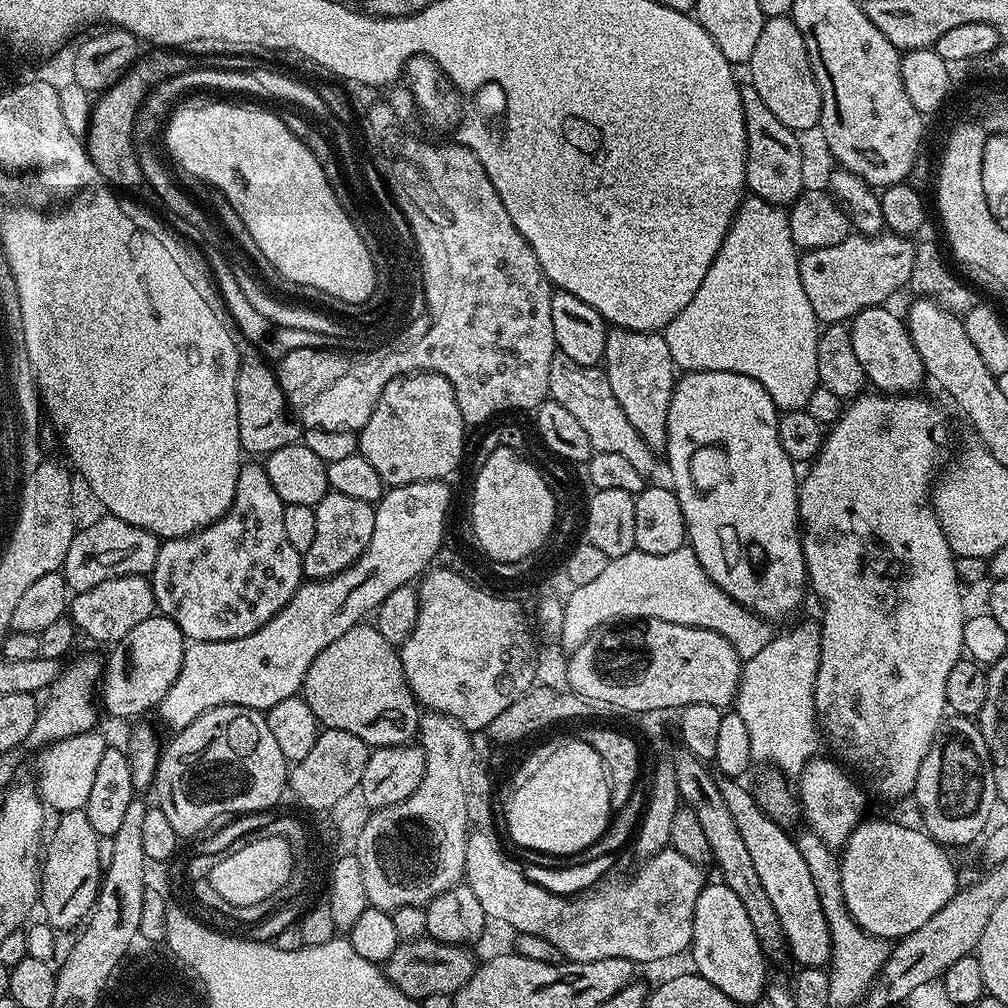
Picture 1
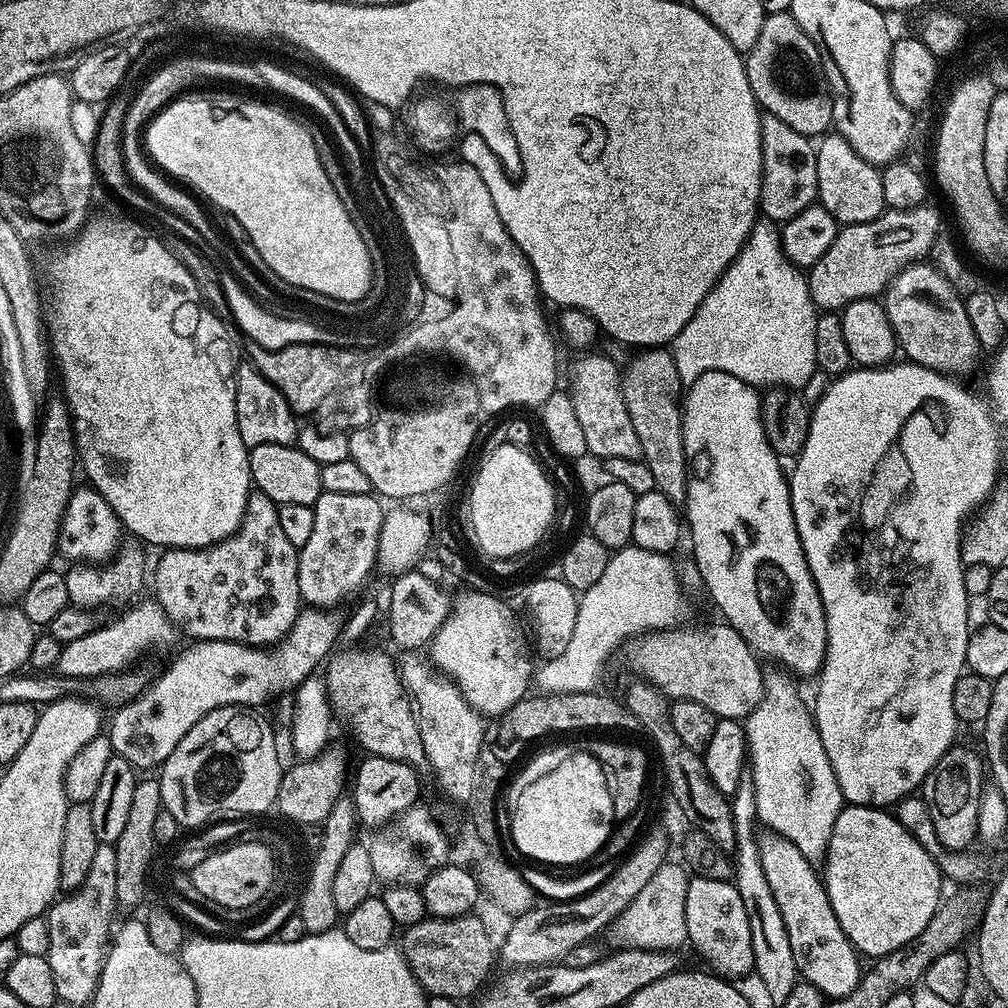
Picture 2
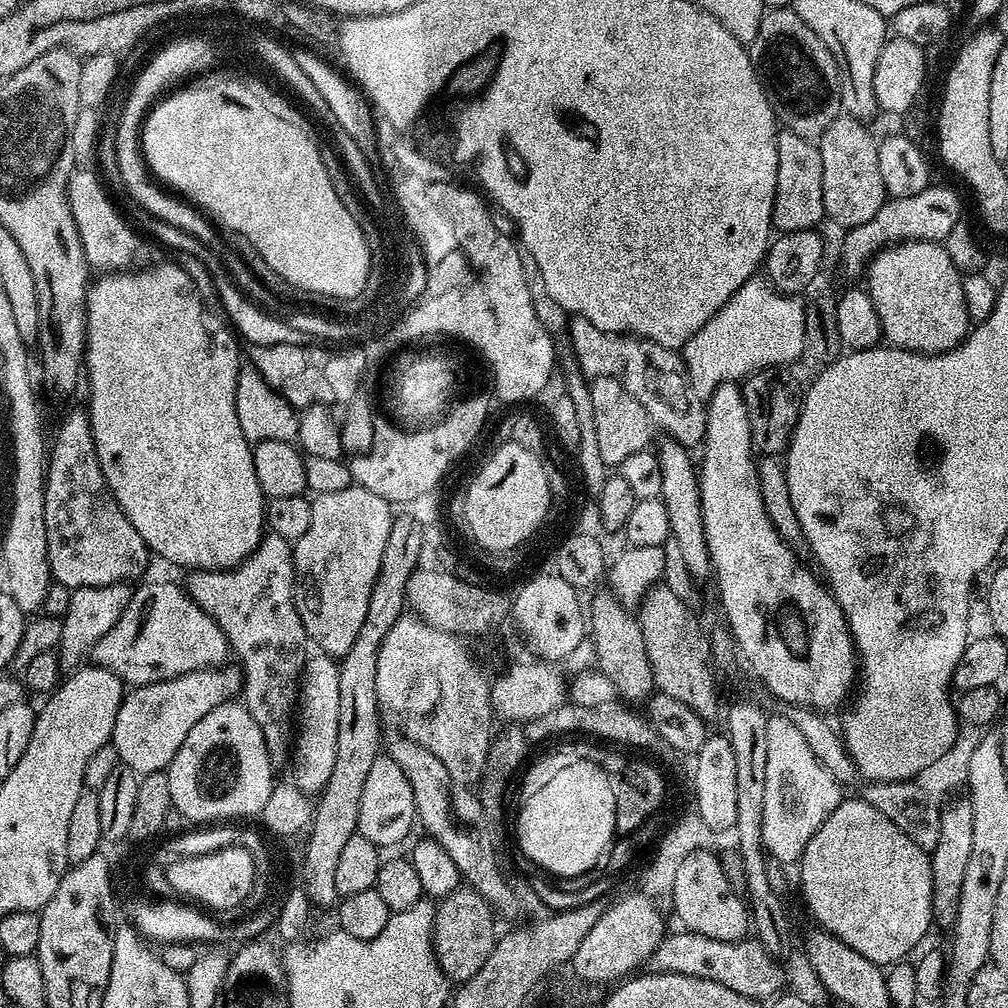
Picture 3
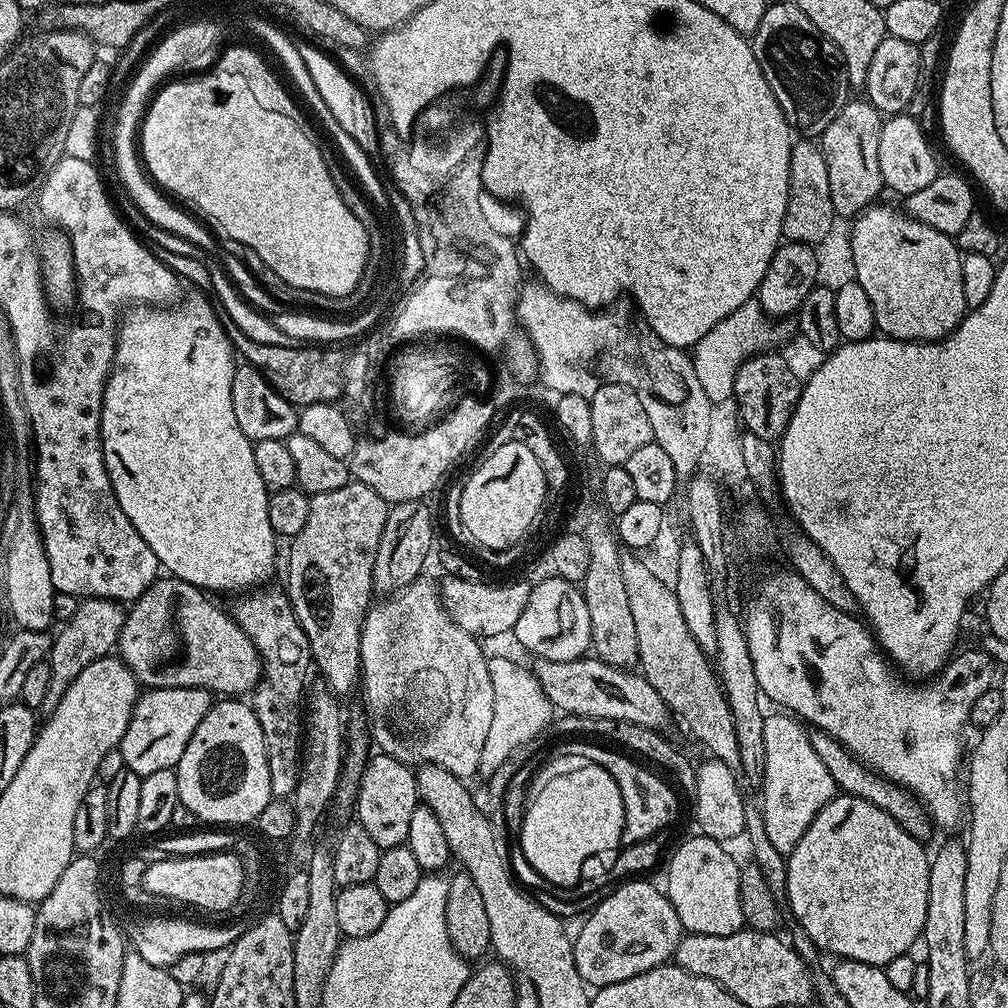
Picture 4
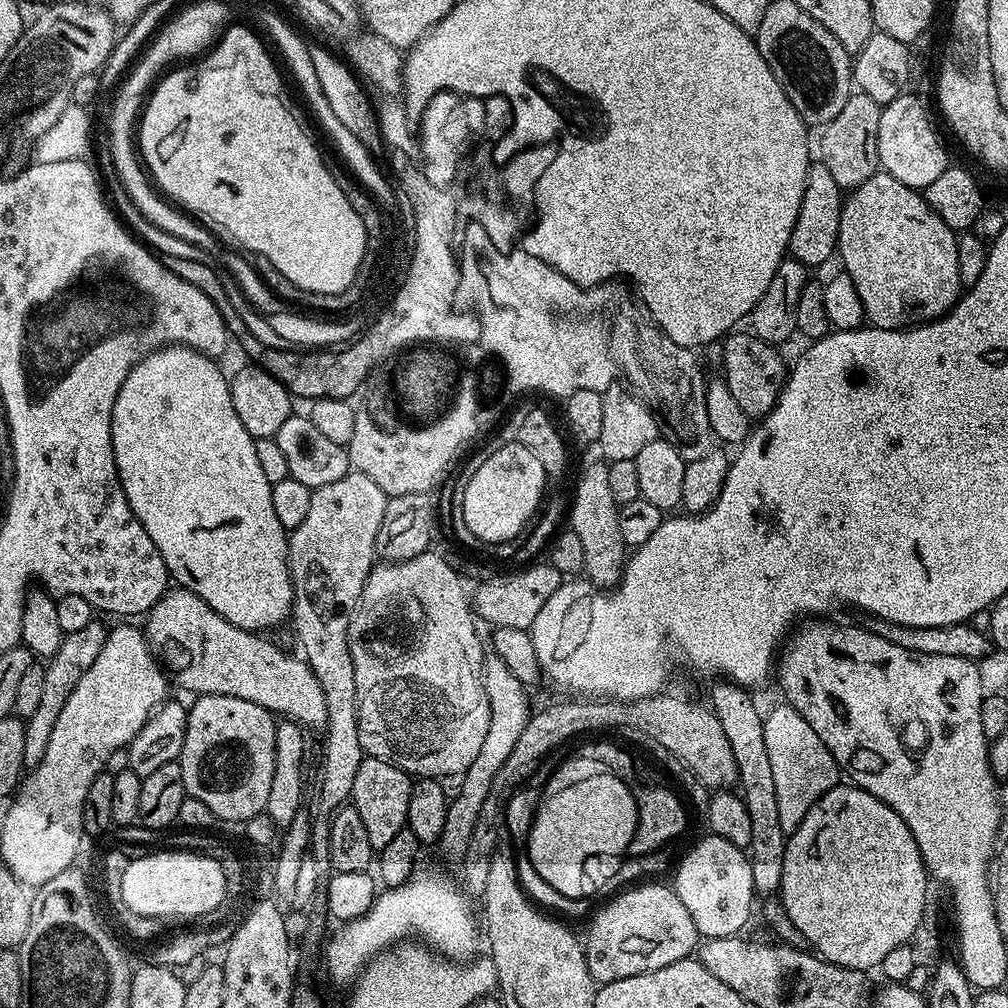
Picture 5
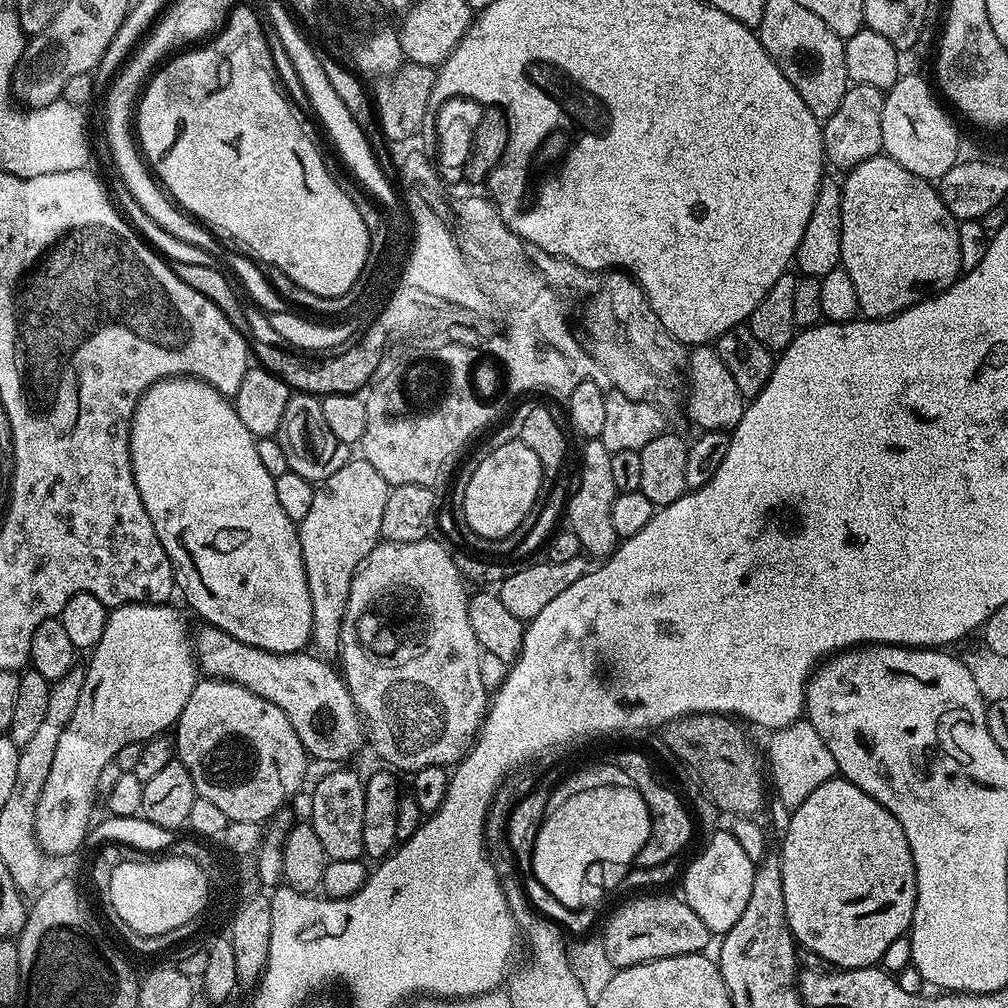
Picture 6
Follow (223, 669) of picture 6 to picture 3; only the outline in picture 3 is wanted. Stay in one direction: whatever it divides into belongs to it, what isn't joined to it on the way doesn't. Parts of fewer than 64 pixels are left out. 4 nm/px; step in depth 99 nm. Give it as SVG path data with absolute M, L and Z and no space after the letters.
M144 584L133 591L122 618L92 647L90 656L128 686L173 680L199 668L218 668L230 656L226 634L176 584Z

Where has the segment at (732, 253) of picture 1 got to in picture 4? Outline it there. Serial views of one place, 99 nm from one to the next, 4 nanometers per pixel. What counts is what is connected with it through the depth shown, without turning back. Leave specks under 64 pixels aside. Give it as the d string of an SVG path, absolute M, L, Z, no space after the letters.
M749 302L734 310L734 314L722 318L722 322L718 322L718 326L714 326L714 330L710 330L710 334L702 337L691 349L694 374L698 374L698 383L713 405L733 396L736 371L746 360L773 347L772 339L776 332L771 323L773 324L773 321L759 303Z

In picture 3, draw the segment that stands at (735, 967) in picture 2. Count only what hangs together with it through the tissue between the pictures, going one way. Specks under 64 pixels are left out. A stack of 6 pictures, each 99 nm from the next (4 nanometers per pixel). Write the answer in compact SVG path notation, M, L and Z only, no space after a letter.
M715 851L694 852L683 859L675 875L670 901L687 931L706 934L706 938L718 938L722 942L742 940L749 935L750 913L742 896L726 880L720 857Z

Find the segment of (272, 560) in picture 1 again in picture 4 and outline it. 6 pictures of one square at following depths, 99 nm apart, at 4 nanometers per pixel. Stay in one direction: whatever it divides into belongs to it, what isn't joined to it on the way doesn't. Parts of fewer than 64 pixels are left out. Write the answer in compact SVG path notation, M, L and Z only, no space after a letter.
M256 586L247 594L237 595L230 615L260 655L262 675L251 693L250 703L262 726L270 790L273 797L288 798L298 786L302 729L300 695L304 692L304 675L313 667L312 647L294 614L287 591L283 587L268 587Z

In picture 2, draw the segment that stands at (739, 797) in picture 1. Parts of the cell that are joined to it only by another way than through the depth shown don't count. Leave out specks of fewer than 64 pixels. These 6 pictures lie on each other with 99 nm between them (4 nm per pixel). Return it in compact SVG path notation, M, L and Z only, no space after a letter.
M764 834L756 841L760 857L762 858L762 870L766 873L766 882L770 891L774 893L774 899L778 901L778 911L782 919L786 921L786 934L790 934L790 951L794 954L796 971L802 977L803 983L813 984L826 998L835 998L850 994L860 985L862 975L862 957L855 946L846 938L842 926L838 926L838 918L834 918L834 910L828 901L828 895L824 892L824 881L821 873L814 869L813 861L798 850L792 842L784 836Z

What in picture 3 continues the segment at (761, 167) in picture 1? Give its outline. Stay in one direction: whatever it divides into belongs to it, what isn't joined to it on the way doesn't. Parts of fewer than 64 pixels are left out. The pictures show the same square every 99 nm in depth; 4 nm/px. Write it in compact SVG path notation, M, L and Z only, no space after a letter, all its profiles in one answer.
M787 130L777 131L778 138L778 186L774 194L774 210L772 211L772 227L777 233L794 230L810 230L825 219L822 202L822 154L816 140L802 138L802 134L794 134Z

